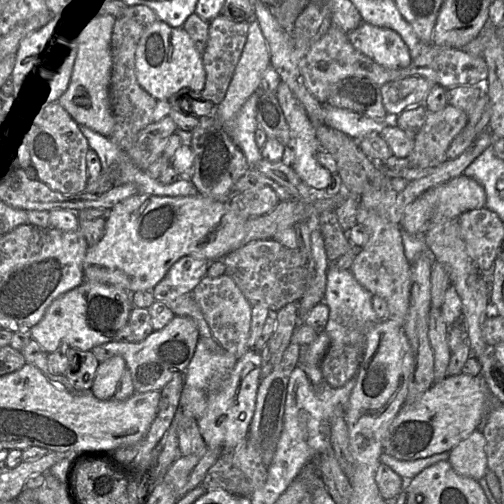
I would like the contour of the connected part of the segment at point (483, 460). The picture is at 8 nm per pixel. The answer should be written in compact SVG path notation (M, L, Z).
M475 430L450 450L448 461L458 474L479 481L488 470L485 446L482 432Z

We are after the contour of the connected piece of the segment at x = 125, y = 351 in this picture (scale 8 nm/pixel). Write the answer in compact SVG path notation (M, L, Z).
M183 316L174 318L161 330L153 331L141 342L110 341L91 349L99 363L113 356L121 356L130 370L137 393L161 391L177 372L184 371L190 363L199 339L195 322Z

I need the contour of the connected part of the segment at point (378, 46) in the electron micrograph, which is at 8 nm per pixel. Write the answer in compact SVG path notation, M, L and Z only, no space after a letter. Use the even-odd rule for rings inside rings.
M363 21L356 29L347 33L347 38L357 50L383 67L403 68L411 63L406 43L390 28Z

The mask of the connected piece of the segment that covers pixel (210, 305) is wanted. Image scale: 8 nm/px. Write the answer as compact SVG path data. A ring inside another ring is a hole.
M227 274L211 278L204 276L192 291L204 319L206 320L214 339L234 355L241 358L248 350L248 338L251 324L252 305L245 298L233 279Z

